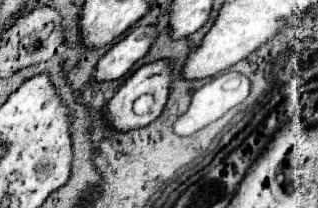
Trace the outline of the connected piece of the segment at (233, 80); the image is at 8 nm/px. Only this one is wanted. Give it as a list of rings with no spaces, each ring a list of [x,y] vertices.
[[[227,72],[215,76],[211,82],[201,86],[181,118],[173,124],[173,132],[179,136],[191,136],[207,124],[221,118],[233,106],[239,106],[249,96],[249,80],[243,74]]]

